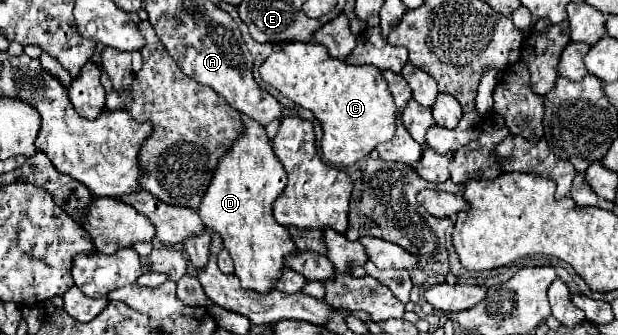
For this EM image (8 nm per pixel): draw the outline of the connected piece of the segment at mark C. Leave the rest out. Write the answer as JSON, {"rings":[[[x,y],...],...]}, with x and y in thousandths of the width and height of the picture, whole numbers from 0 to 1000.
{"rings":[[[474,122],[435,164],[419,200],[419,218],[422,236],[455,284],[503,325],[523,379],[523,469],[542,499],[571,493],[597,463],[613,427],[633,421],[639,403],[642,319],[617,212],[604,194],[561,194],[552,176],[539,176],[516,128]]]}

